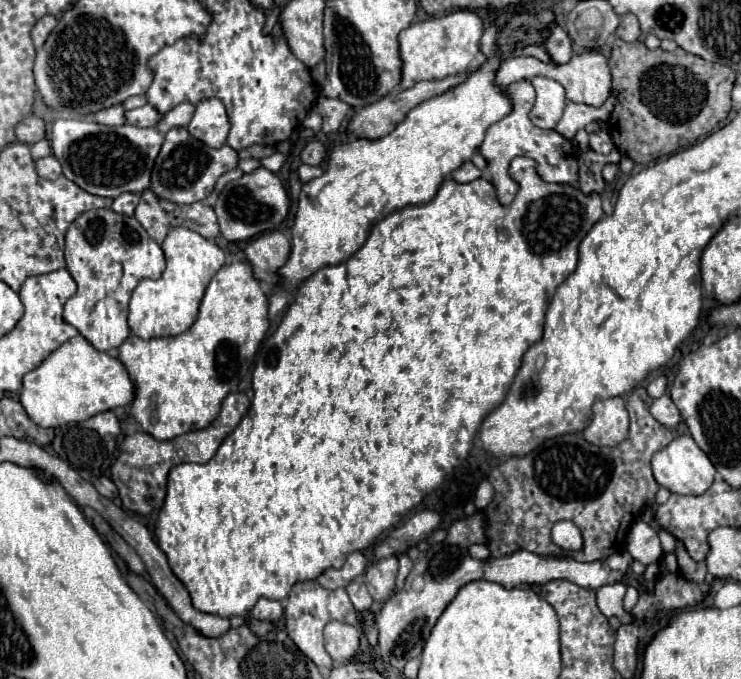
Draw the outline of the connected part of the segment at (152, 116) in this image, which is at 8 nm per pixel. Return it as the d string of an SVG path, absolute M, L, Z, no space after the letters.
M144 105L126 113L128 125L136 125L136 127L156 127L160 119L162 119L162 113L158 113L152 105Z

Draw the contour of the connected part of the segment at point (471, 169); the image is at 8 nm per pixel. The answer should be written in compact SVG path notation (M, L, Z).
M468 161L468 163L464 163L460 169L456 169L450 177L452 177L456 183L470 183L470 181L478 179L480 175L482 175L482 171L476 169L476 167Z

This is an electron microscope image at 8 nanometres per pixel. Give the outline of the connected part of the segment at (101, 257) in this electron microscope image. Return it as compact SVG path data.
M92 209L82 213L66 231L66 269L78 285L74 297L70 297L64 305L62 319L78 329L82 337L86 337L98 351L108 351L112 347L120 347L130 335L128 329L128 301L132 291L142 279L158 279L164 271L164 253L156 241L150 239L146 229L134 219L120 215L112 209Z

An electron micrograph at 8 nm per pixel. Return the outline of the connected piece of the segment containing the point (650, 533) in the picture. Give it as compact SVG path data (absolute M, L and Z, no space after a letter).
M636 521L628 533L628 553L632 559L640 561L642 565L650 563L660 563L662 559L662 547L658 539L658 531L650 527L644 521Z

